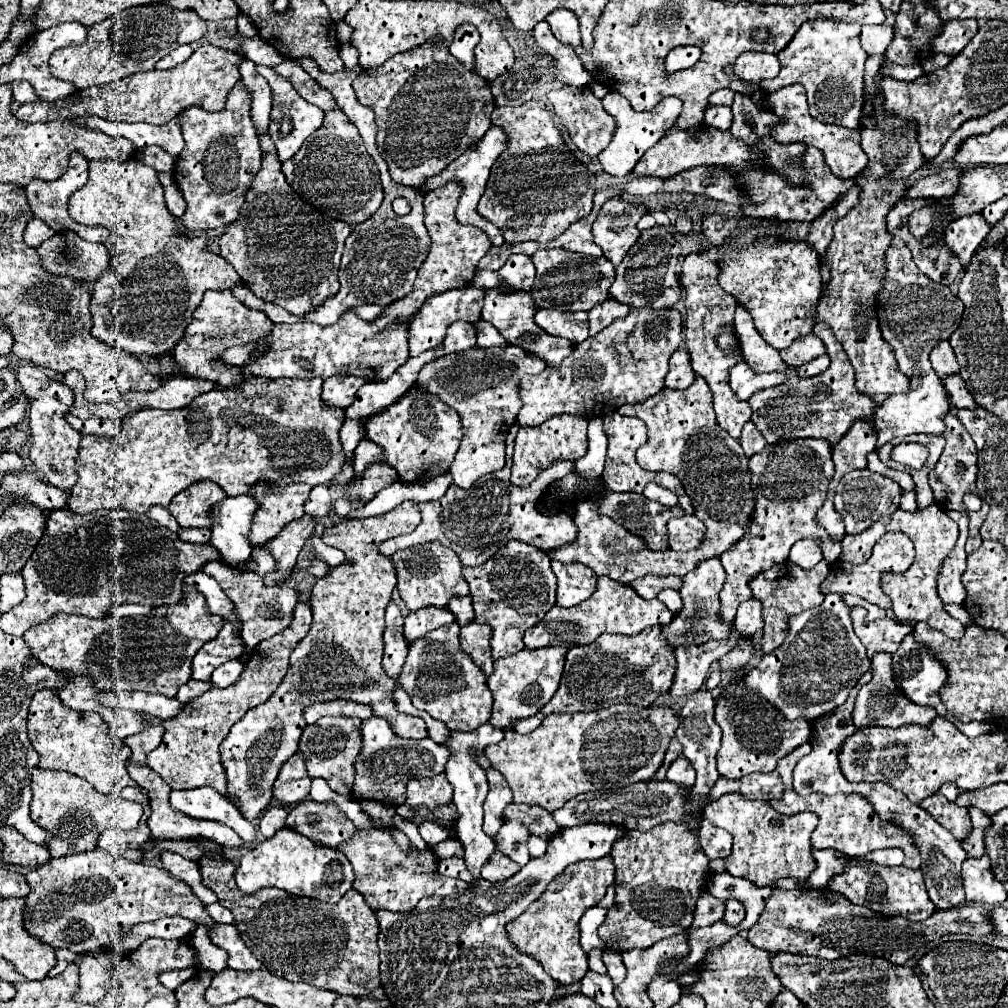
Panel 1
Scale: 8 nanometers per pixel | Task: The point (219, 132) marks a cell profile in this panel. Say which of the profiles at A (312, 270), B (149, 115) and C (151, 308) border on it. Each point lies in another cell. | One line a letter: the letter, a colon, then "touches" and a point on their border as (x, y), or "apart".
A: touches (244, 193)
B: touches (210, 110)
C: touches (180, 228)

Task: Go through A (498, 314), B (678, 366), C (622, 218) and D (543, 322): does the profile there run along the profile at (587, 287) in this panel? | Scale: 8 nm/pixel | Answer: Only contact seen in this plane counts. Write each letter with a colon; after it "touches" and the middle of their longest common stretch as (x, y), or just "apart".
A: touches (531, 300)
B: apart
C: touches (609, 260)
D: touches (562, 310)

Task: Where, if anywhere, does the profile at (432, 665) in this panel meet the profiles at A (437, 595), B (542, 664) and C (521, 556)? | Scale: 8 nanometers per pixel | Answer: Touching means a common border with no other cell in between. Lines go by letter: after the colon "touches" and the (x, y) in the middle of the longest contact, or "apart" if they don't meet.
A: apart
B: touches (492, 697)
C: apart

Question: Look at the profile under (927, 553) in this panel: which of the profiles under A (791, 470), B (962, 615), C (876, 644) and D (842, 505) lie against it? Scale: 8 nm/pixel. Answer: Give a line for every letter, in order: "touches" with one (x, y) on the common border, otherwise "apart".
A: touches (840, 549)
B: touches (952, 616)
C: touches (904, 622)
D: touches (871, 523)

